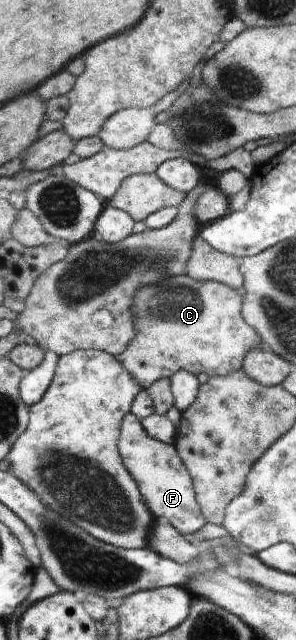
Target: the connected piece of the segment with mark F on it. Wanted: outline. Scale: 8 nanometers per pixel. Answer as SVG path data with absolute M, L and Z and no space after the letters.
M131 412L123 419L118 448L121 450L126 468L138 482L146 504L150 505L151 512L155 512L157 518L168 521L184 536L193 534L206 524L205 515L198 504L194 480L174 444L155 440L146 432L141 419Z

